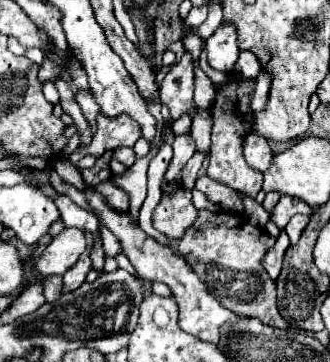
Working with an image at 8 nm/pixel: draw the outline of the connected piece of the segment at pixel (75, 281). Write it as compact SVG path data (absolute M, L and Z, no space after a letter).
M86 230L86 250L80 254L80 260L76 262L76 266L72 266L66 274L64 274L64 292L72 292L76 288L80 288L86 280L86 274L90 272L90 248L92 248L92 234Z

